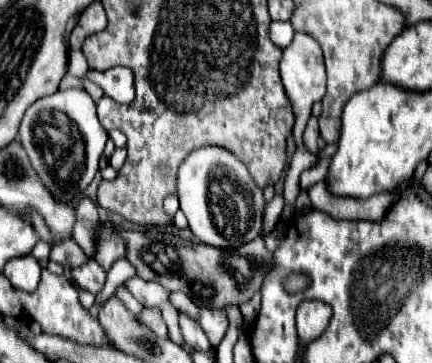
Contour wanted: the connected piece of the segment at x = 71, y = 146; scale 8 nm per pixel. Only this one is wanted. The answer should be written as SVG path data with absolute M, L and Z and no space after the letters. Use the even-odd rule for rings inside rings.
M70 50L66 74L75 79L74 87L71 81L71 88L39 98L25 112L19 128L19 140L25 146L33 168L39 172L43 184L61 200L75 200L89 186L95 172L99 170L99 158L109 138L107 130L97 118L93 98L82 87L82 78L88 70L83 53Z

